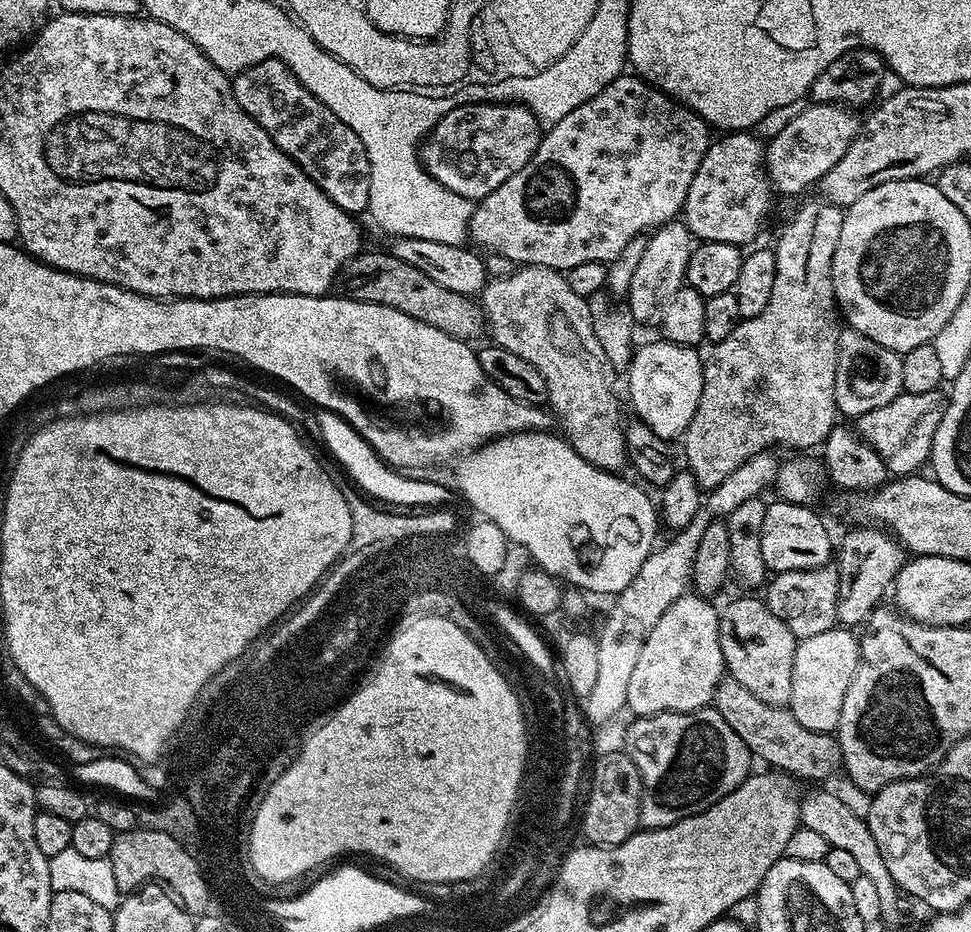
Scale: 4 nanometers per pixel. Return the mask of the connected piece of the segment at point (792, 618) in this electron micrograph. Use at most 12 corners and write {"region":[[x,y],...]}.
{"region":[[838,570],[777,572],[770,610],[797,641],[837,627]]}

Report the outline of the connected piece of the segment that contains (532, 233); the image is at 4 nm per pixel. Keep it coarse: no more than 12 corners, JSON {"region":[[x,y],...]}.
{"region":[[621,74],[541,135],[467,235],[609,262],[681,215],[710,125]]}

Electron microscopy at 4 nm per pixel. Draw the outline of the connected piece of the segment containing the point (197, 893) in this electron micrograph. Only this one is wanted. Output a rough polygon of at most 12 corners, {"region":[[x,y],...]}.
{"region":[[117,832],[108,860],[122,894],[159,882],[206,913],[204,872],[169,834]]}

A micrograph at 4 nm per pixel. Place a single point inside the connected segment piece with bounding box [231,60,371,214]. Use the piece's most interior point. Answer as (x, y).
(318, 141)

